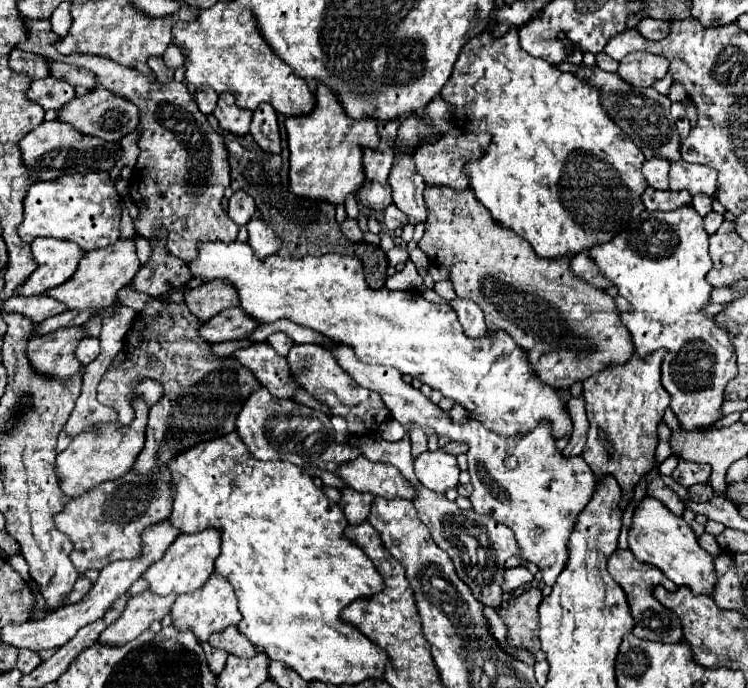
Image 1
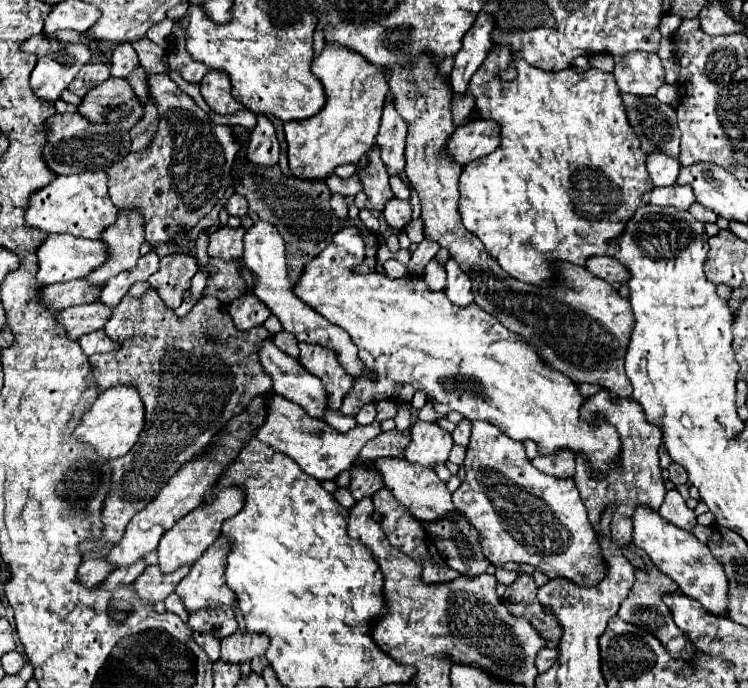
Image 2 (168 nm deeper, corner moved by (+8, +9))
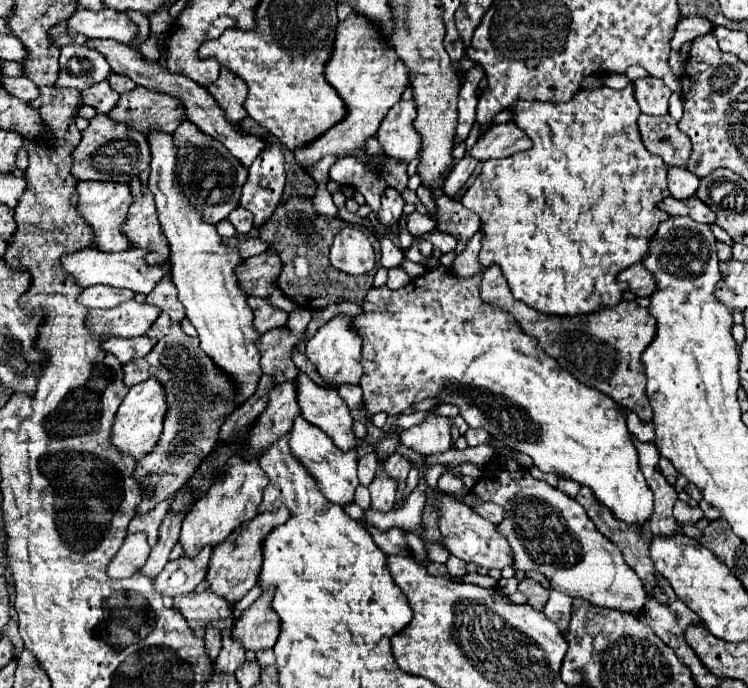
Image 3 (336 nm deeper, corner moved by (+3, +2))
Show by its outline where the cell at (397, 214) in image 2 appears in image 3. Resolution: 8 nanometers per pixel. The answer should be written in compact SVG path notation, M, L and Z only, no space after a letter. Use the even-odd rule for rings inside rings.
M414 211L414 213L406 215L406 227L414 237L418 237L418 235L426 235L428 231L432 231L436 227L436 223L432 217L426 217L426 215L420 215Z

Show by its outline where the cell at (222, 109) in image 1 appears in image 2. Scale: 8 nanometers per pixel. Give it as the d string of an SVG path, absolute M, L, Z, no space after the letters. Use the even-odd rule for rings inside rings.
M209 70L201 80L201 96L217 114L233 114L243 106L231 96L231 80L221 70Z

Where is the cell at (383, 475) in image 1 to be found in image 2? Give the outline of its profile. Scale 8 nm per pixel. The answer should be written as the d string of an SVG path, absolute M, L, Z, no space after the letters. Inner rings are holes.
M379 458L375 462L367 462L367 466L375 466L385 480L385 488L389 488L393 492L393 496L417 518L417 520L427 520L427 522L435 522L439 518L445 518L447 514L455 512L455 504L451 500L451 494L445 486L445 482L441 482L437 478L437 474L425 466L417 466L417 464L409 464L407 460L401 458Z

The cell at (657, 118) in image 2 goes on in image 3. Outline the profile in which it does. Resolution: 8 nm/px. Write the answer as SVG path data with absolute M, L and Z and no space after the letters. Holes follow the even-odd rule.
M642 113L638 127L650 153L660 155L666 165L686 167L690 157L690 139L678 129L678 123L670 115L652 117Z

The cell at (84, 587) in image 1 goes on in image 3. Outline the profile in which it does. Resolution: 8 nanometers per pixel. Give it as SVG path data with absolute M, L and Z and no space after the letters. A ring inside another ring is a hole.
M146 533L128 535L122 549L110 561L106 575L110 579L126 579L138 571L140 565L146 563L150 553L150 545L146 543Z

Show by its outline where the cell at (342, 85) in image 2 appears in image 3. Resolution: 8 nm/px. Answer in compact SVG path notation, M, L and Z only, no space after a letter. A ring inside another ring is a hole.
M350 13L348 19L338 25L332 55L324 69L324 77L342 97L346 117L344 121L330 127L324 135L294 151L296 163L304 171L314 167L324 155L356 157L356 153L364 149L366 141L370 137L376 137L378 127L386 117L388 109L400 101L400 95L408 87L408 69L404 67L404 63L396 57L394 49L382 41L374 25L370 25L358 13Z

